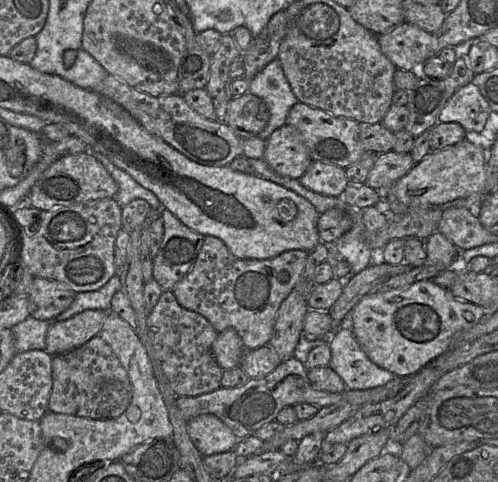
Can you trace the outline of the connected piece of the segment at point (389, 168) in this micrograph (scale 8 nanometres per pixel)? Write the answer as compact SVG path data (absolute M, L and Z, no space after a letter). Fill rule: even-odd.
M388 151L377 154L366 184L379 192L384 191L406 175L415 164L410 153Z

